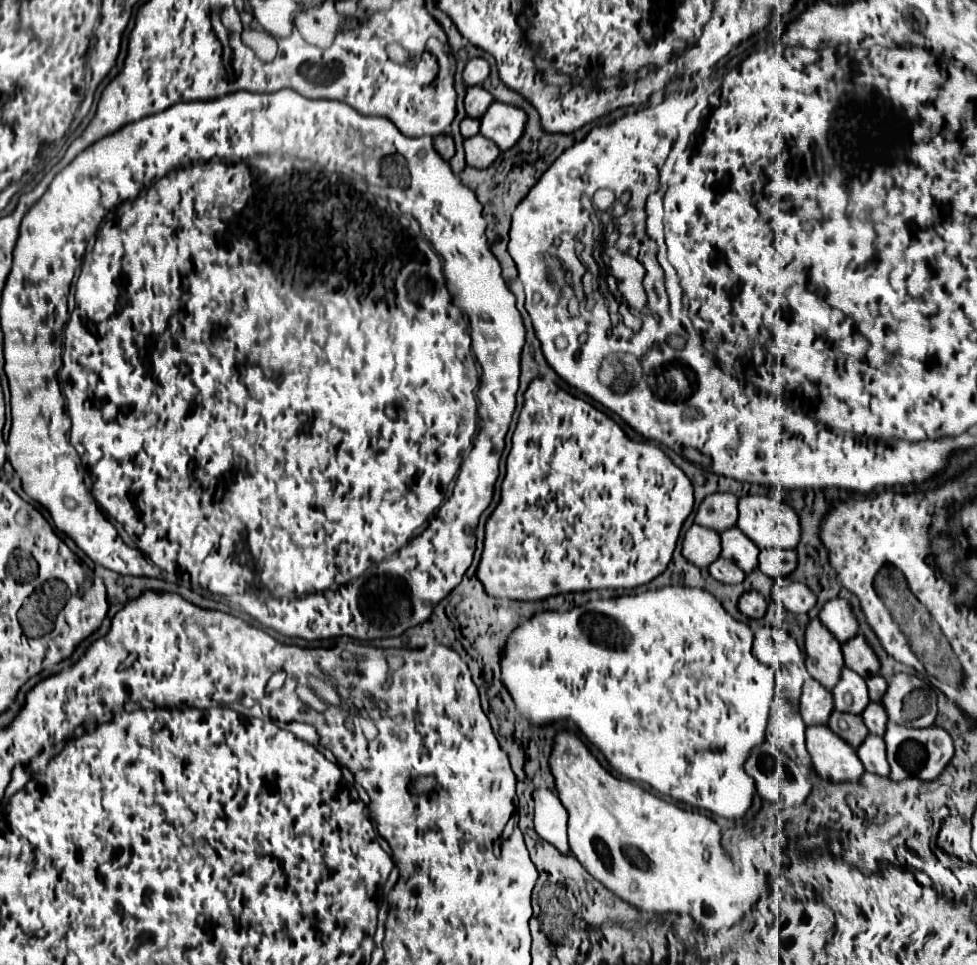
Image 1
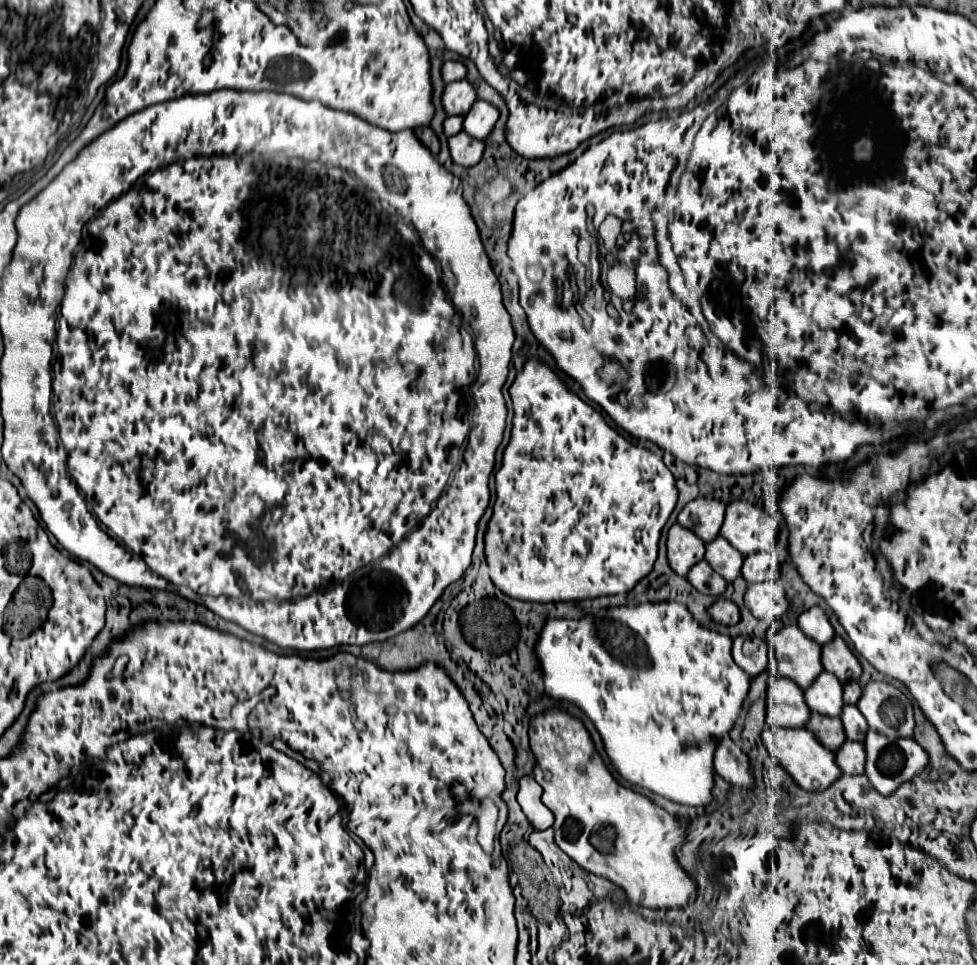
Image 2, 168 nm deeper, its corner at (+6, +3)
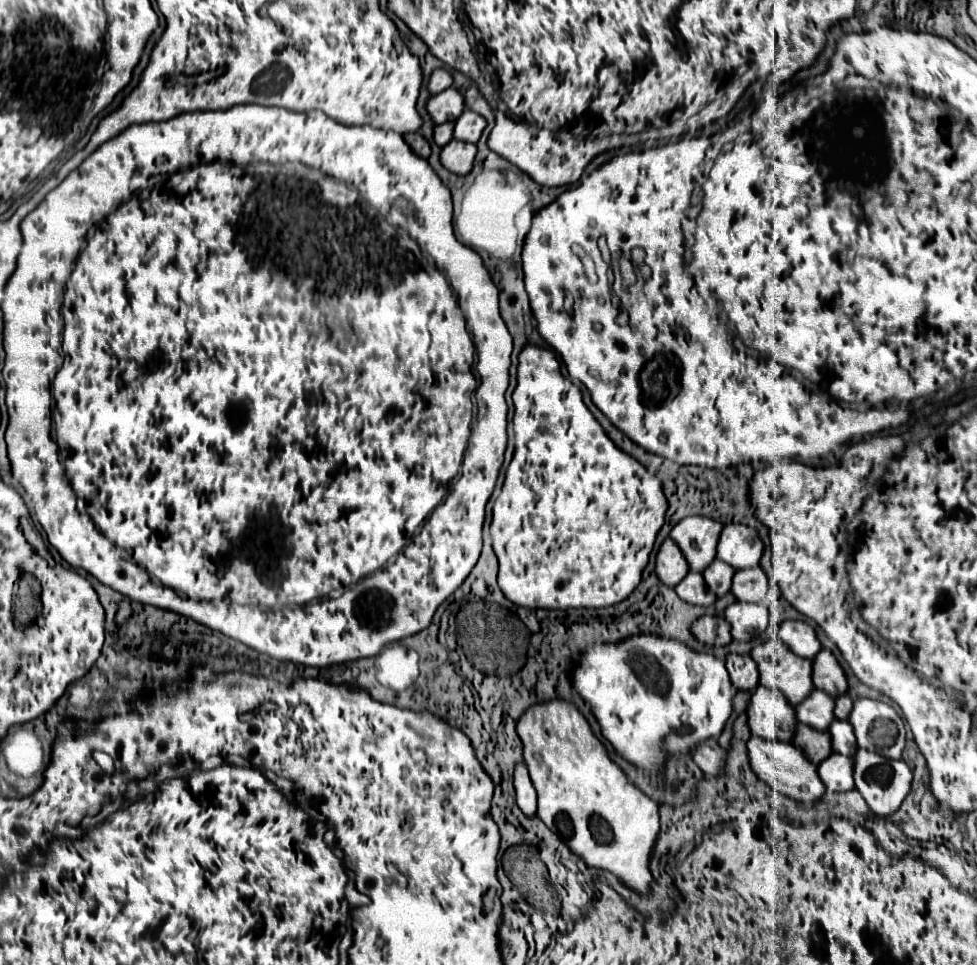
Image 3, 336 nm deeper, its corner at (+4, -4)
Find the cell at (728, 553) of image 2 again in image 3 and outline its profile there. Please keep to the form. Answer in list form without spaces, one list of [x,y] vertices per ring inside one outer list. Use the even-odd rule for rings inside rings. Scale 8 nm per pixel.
[[[715,558],[713,564],[709,564],[703,570],[703,578],[707,582],[707,586],[717,594],[717,596],[725,596],[731,590],[731,580],[733,580],[733,568],[725,566],[725,562],[721,562],[719,558]]]

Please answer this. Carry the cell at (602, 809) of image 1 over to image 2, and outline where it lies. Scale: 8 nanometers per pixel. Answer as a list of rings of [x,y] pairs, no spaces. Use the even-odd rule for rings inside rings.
[[[547,709],[535,715],[529,721],[529,741],[537,761],[533,777],[543,787],[541,801],[555,815],[555,843],[583,869],[619,885],[631,903],[651,909],[687,905],[695,883],[675,863],[675,851],[685,841],[683,821],[617,783],[597,761],[597,749],[585,725],[567,711]]]

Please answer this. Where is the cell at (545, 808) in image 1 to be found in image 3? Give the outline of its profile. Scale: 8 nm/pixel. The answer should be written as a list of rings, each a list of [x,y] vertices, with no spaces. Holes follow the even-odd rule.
[[[517,764],[515,766],[515,792],[517,792],[517,806],[521,808],[521,812],[529,818],[533,818],[537,814],[537,792],[531,784],[531,778],[527,774],[525,764]]]

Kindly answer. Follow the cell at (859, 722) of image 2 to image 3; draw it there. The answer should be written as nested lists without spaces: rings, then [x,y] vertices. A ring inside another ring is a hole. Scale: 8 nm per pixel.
[[[835,720],[829,726],[833,750],[843,756],[853,756],[857,752],[857,738],[853,734],[853,726],[849,726],[847,720]]]

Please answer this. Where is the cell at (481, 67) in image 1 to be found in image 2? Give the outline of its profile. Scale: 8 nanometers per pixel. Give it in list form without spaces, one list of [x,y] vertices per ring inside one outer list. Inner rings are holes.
[[[445,61],[443,67],[441,67],[443,83],[451,83],[451,81],[465,79],[465,75],[467,75],[467,69],[465,69],[463,63],[459,63],[459,61]]]

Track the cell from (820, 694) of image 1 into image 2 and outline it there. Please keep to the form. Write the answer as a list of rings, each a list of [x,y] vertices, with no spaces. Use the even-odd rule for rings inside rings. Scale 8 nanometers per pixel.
[[[771,677],[767,683],[765,721],[769,727],[805,727],[811,711],[803,703],[803,691],[789,679]]]

